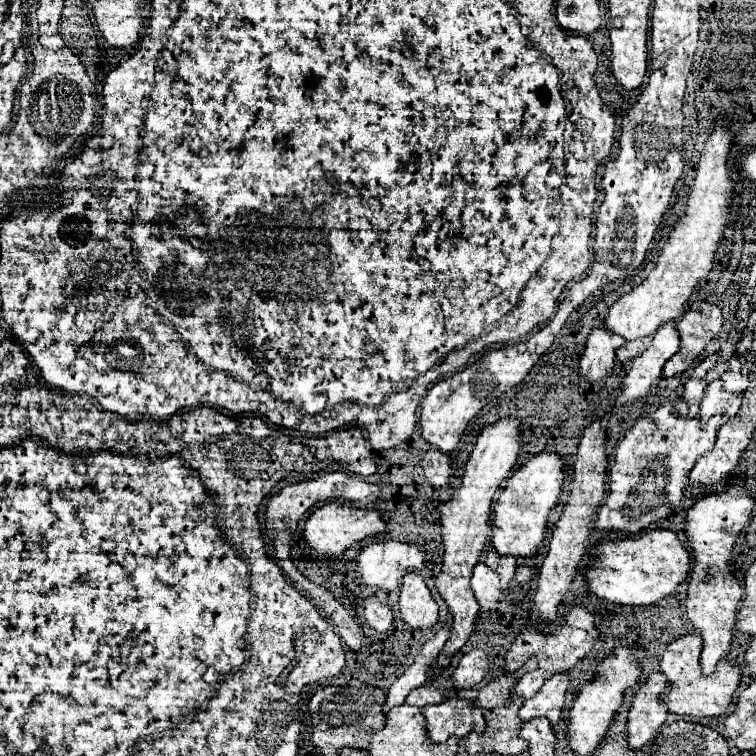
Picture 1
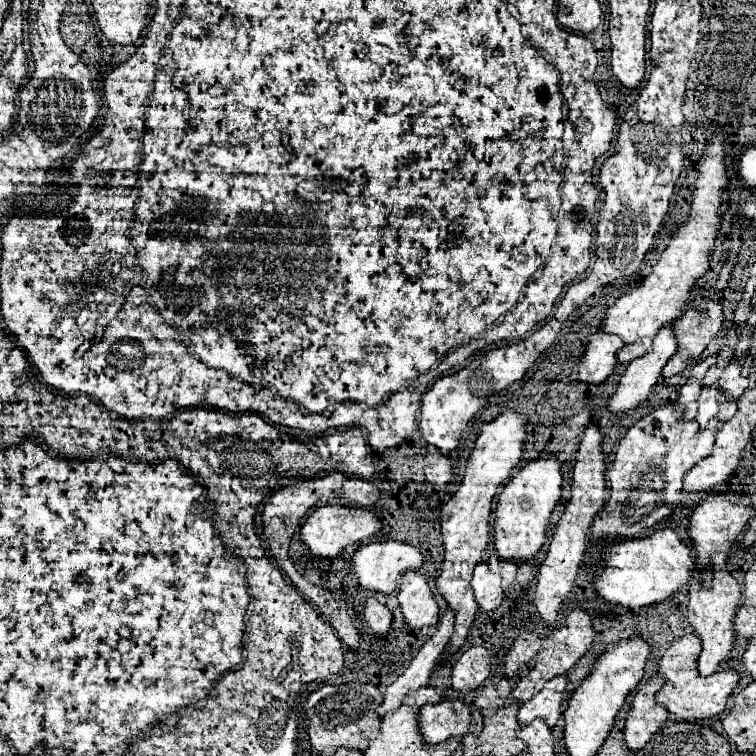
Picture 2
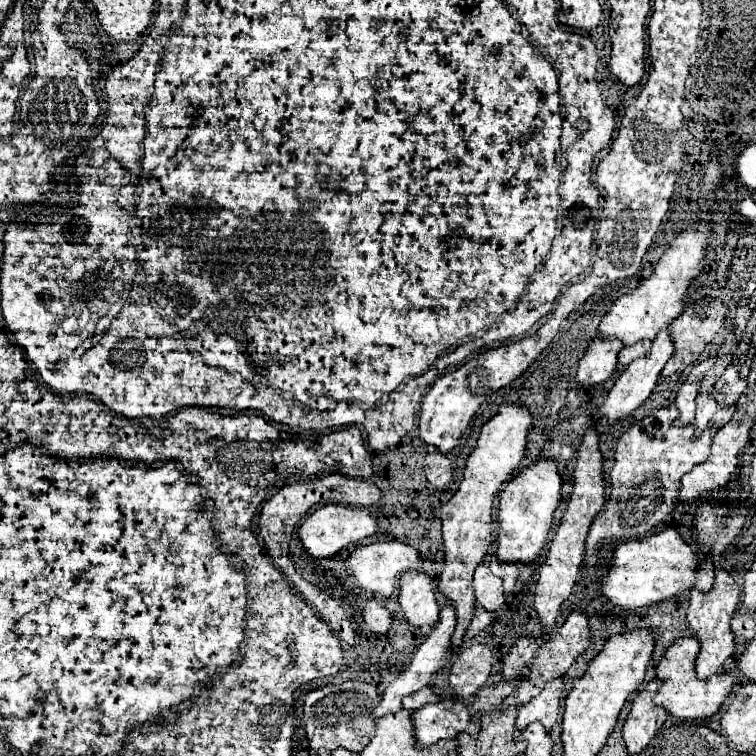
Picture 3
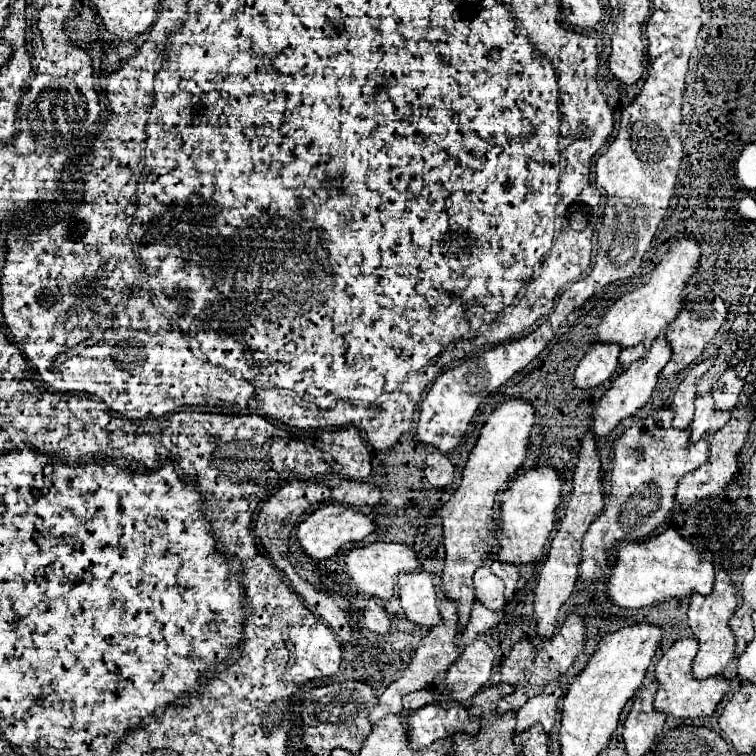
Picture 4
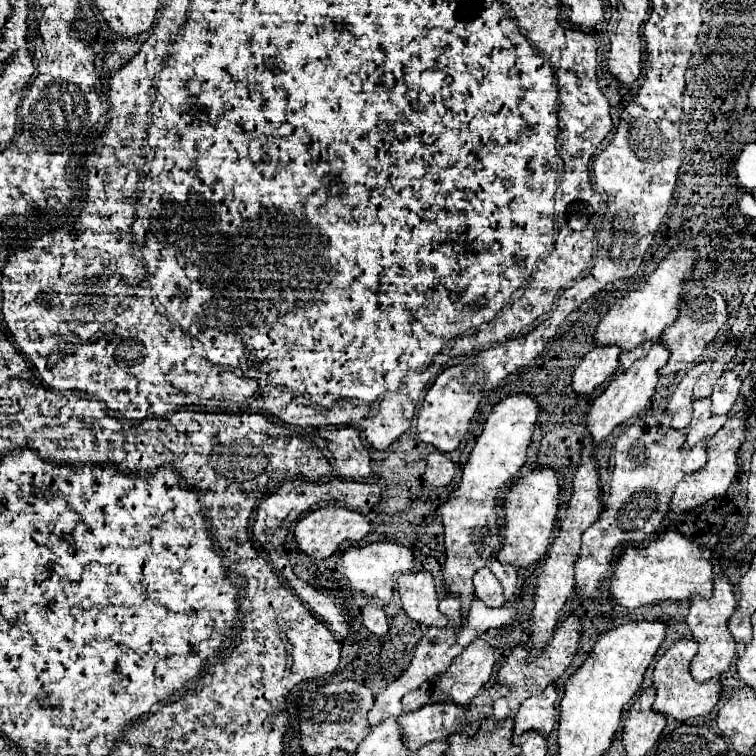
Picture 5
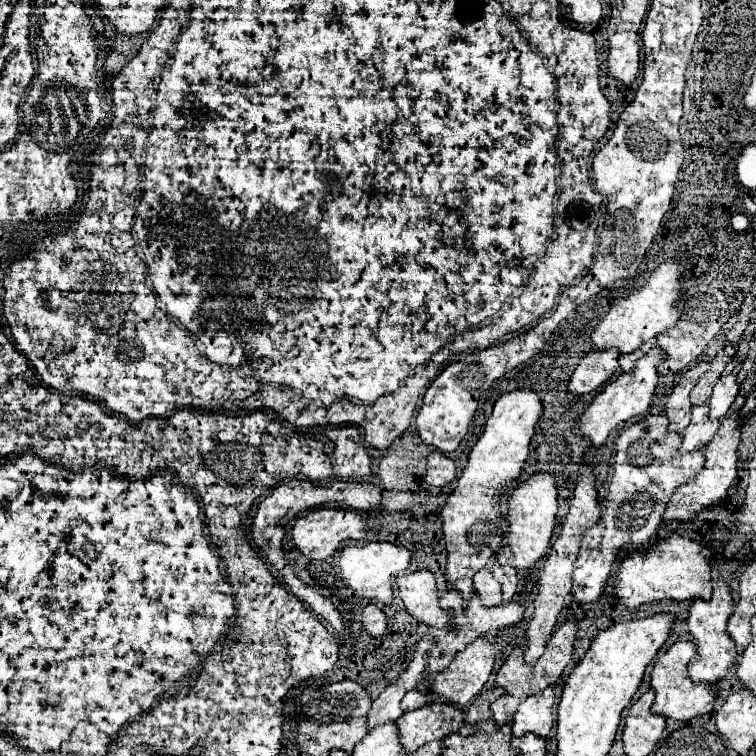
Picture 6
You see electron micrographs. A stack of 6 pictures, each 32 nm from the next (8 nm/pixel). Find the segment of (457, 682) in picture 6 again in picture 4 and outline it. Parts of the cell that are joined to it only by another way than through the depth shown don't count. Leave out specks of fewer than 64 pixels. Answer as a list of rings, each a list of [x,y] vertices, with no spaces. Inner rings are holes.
[[[470,642],[454,660],[444,678],[444,686],[450,690],[452,700],[464,704],[468,698],[472,698],[490,680],[492,662],[494,654],[486,642]]]

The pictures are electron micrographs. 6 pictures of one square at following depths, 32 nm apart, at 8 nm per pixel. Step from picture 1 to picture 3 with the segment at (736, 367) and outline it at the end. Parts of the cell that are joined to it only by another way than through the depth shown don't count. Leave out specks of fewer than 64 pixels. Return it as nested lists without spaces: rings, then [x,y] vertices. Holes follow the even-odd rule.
[[[728,366],[726,372],[722,374],[722,378],[714,384],[714,398],[718,402],[718,406],[726,408],[726,406],[734,406],[738,402],[738,396],[744,392],[746,388],[746,380],[742,380],[736,372],[734,366]]]

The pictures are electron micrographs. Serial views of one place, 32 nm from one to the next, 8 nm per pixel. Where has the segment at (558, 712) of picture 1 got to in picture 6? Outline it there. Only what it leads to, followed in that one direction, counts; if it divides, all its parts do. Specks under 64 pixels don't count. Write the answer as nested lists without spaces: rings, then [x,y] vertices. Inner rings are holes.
[[[552,686],[542,690],[540,694],[528,696],[514,714],[512,734],[520,738],[528,732],[536,732],[536,736],[546,738],[554,724],[554,708],[556,708],[556,694]]]

